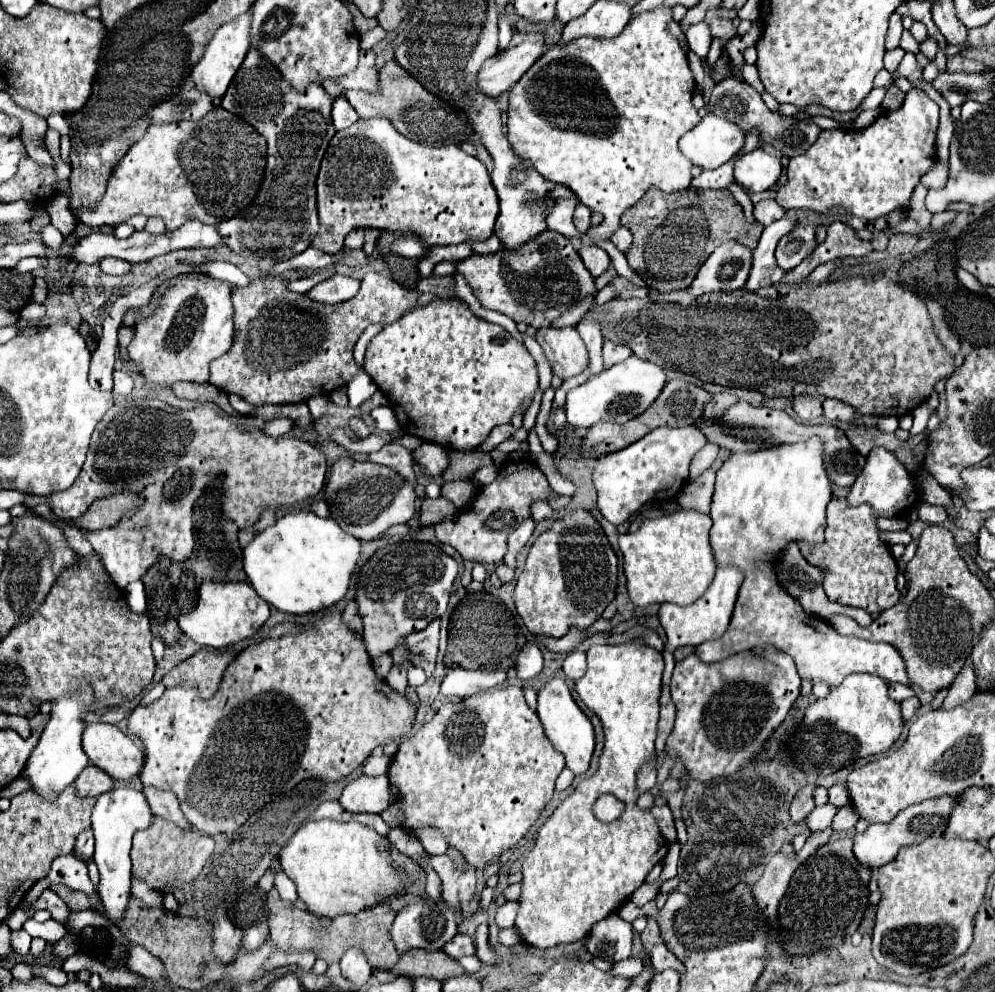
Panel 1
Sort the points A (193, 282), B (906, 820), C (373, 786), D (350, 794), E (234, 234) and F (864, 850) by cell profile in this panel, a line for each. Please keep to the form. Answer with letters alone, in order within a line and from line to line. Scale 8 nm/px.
A
B F
C D
E

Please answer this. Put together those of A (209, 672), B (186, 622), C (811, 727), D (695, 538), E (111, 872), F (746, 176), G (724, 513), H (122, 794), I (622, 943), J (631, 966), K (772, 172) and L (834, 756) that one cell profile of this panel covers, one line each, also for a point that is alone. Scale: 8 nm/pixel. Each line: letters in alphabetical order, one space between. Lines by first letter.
A
B
C L
D
E H
F K
G
I
J

